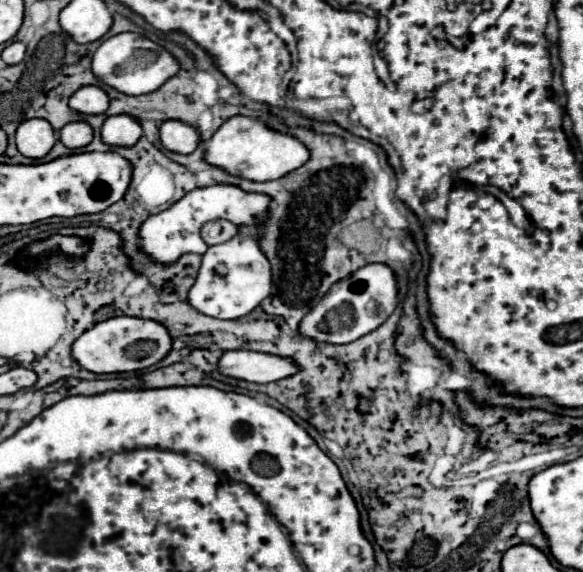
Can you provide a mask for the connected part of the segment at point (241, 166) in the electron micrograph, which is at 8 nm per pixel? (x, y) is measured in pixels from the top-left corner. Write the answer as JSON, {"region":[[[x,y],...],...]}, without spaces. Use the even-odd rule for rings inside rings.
{"region":[[[234,116],[226,120],[218,128],[218,132],[208,140],[208,146],[204,152],[204,160],[210,166],[218,166],[232,176],[240,176],[252,182],[268,182],[268,180],[282,178],[284,174],[306,164],[308,158],[310,158],[310,152],[300,140],[288,134],[274,132],[266,128],[260,120],[248,118],[248,116]]]}

